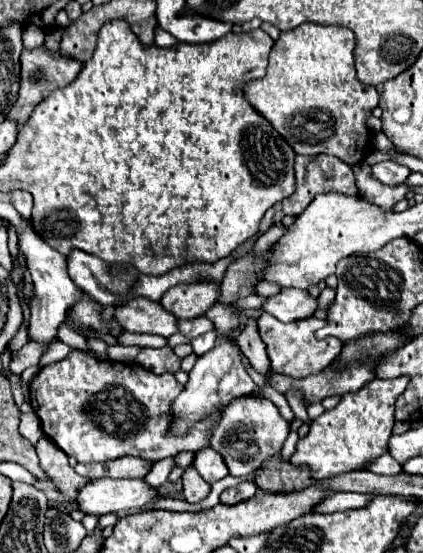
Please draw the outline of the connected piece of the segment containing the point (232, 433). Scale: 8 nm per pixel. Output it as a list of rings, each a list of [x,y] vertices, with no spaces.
[[[238,398],[230,402],[230,408],[222,414],[218,428],[214,428],[210,446],[222,454],[232,476],[248,476],[260,468],[268,458],[280,454],[286,442],[290,424],[280,416],[278,408],[264,398]]]

